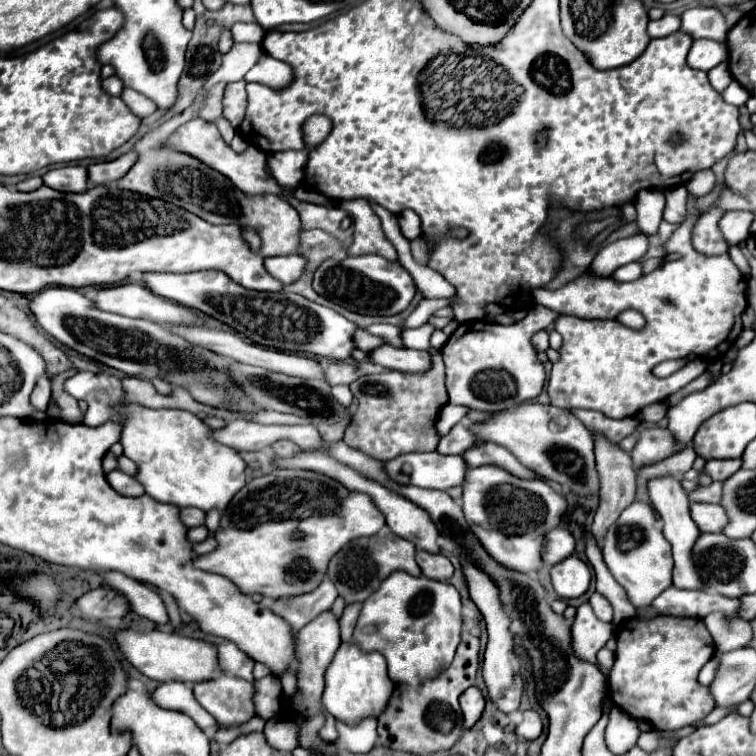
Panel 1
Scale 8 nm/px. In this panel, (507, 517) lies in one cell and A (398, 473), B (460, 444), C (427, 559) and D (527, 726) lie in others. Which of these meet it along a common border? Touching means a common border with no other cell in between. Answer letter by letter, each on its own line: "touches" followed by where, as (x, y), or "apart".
A: touches (465, 477)
B: apart
C: apart
D: apart

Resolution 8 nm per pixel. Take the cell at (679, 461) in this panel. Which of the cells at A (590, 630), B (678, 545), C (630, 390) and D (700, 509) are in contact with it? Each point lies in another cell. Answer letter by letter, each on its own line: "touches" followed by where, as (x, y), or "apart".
A: apart
B: touches (662, 475)
C: apart
D: apart

